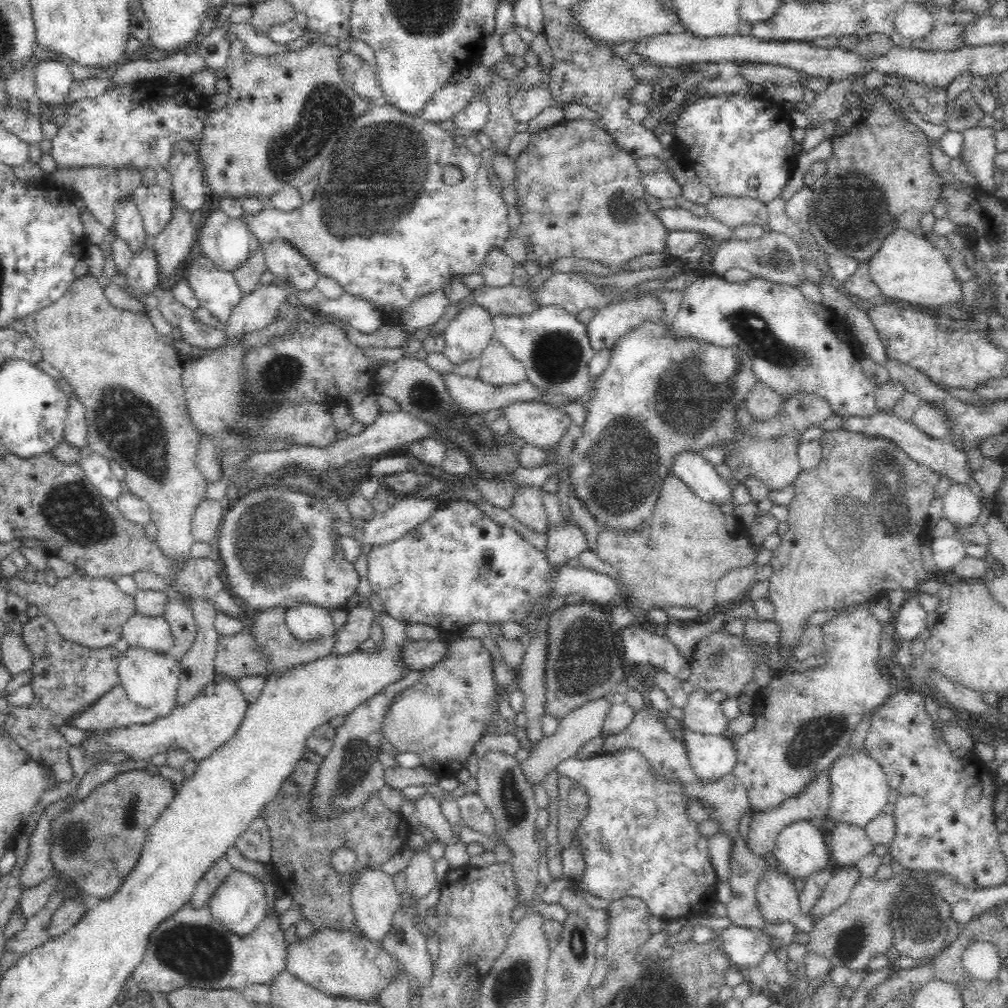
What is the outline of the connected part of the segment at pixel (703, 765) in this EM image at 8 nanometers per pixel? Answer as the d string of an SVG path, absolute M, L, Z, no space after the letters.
M684 732L689 750L689 763L695 778L712 787L725 775L732 773L736 752L725 736Z

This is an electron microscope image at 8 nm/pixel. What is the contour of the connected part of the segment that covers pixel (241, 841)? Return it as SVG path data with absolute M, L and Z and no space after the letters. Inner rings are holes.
M260 815L238 837L236 850L249 862L262 862L269 866L271 862L271 836L265 818Z

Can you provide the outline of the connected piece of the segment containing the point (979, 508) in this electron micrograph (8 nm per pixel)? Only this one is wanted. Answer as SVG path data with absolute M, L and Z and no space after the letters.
M953 484L943 497L944 515L956 529L970 530L983 512L982 500L964 484Z

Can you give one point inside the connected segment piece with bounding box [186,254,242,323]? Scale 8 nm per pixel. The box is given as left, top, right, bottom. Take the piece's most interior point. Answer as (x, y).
(217, 291)

